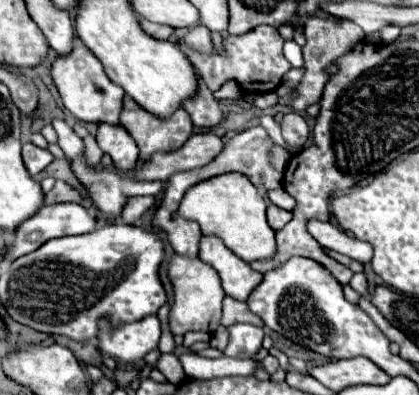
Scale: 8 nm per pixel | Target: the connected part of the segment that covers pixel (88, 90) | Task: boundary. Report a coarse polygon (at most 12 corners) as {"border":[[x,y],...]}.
{"border":[[83,45],[51,69],[63,105],[119,125],[123,89]]}

